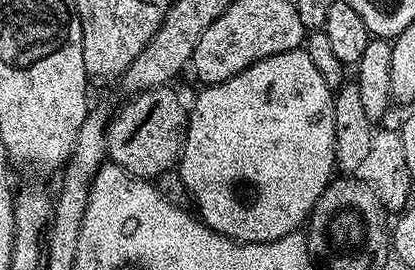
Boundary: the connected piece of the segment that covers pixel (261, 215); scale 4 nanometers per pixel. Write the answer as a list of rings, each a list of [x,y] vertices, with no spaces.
[[[293,48],[290,52],[276,54],[272,58],[264,58],[252,66],[248,66],[240,74],[228,78],[219,84],[211,84],[201,89],[203,92],[191,103],[188,108],[188,119],[184,129],[182,154],[178,158],[176,171],[183,180],[189,192],[189,199],[196,209],[202,223],[210,228],[211,232],[219,232],[230,240],[241,240],[243,244],[259,244],[272,242],[284,238],[289,232],[299,231],[307,223],[313,212],[320,194],[330,184],[336,172],[334,163],[334,92],[320,78],[320,70],[312,63],[312,58],[302,48]]]

